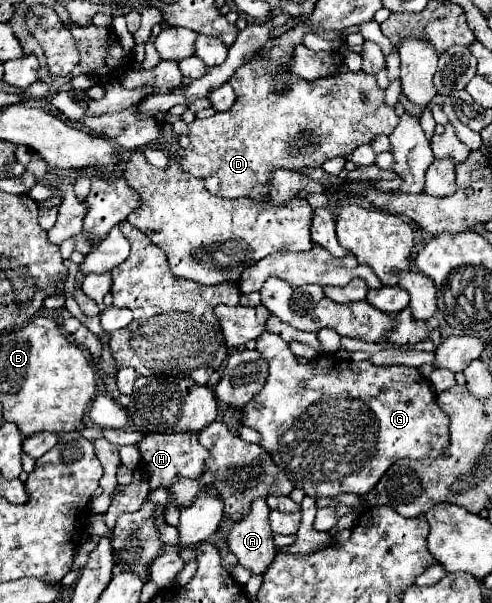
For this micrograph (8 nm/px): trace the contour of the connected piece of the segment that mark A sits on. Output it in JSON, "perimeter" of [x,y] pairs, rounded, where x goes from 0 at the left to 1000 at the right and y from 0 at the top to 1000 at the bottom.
{"perimeter":[[[539,826],[514,829],[506,849],[490,862],[470,866],[470,862],[453,859],[441,882],[461,896],[465,909],[482,922],[486,935],[506,942],[514,952],[535,952],[563,919],[563,909],[555,902],[555,879],[551,879],[551,866],[547,866],[547,839],[543,839]]]}

